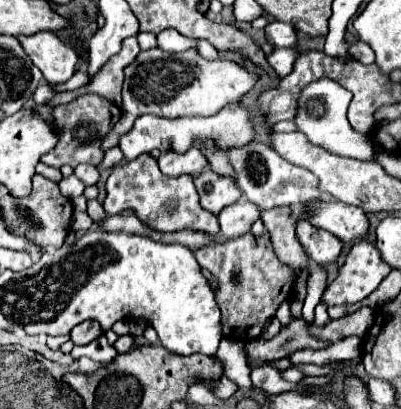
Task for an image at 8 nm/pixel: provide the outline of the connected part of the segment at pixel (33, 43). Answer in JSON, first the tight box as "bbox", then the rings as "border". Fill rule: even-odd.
{"bbox":[18,31,78,83],"border":[[[40,31],[30,37],[18,35],[18,41],[48,83],[64,83],[74,75],[78,55],[70,45],[62,43],[56,33]]]}

